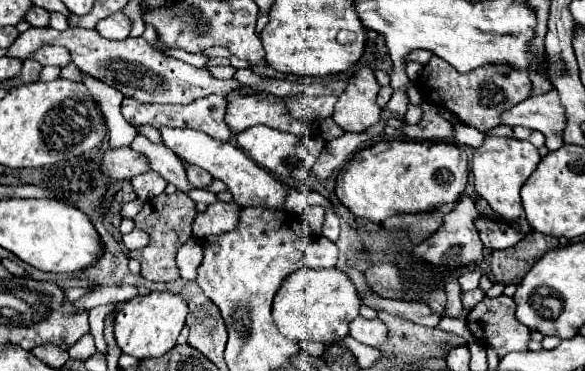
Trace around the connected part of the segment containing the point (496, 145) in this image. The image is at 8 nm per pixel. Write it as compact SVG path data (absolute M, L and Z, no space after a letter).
M486 137L484 143L474 151L472 159L472 173L474 173L474 187L478 197L486 199L492 211L504 221L516 221L522 215L520 203L520 187L532 175L532 171L540 163L540 153L530 141L518 139L504 139L504 137Z

